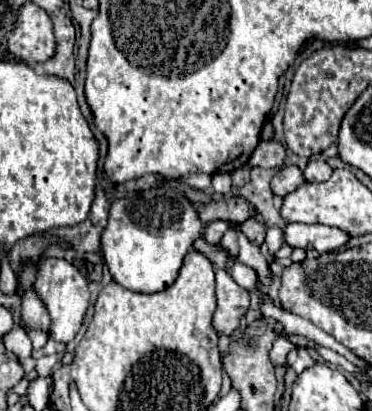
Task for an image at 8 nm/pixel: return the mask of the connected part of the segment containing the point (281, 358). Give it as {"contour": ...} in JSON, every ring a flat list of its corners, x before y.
{"contour":[[278,336,276,342,274,342,274,348,270,352,270,360,274,362,274,366,282,366,286,362,286,356,288,352,294,348,296,344,292,344,290,340,286,340,284,336]]}

